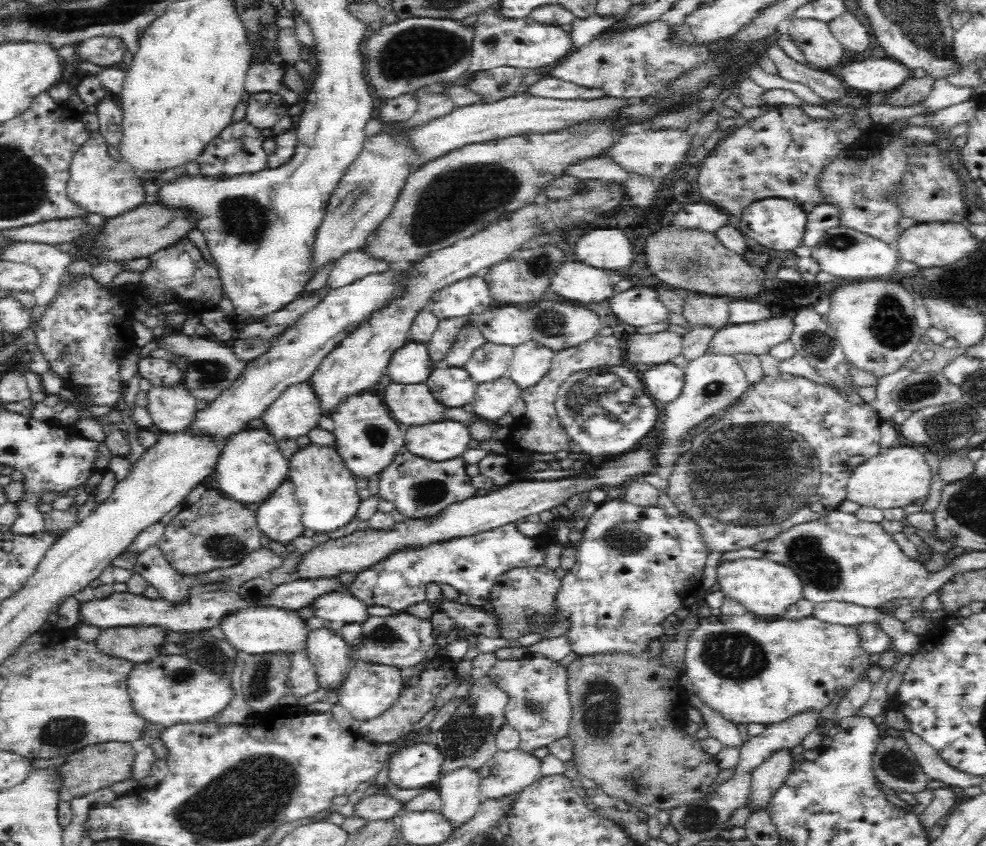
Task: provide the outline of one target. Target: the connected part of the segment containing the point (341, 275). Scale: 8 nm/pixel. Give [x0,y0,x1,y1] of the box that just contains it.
[324,251,402,290]

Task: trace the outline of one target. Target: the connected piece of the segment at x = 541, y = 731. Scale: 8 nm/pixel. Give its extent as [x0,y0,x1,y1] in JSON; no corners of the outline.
[494,651,574,756]

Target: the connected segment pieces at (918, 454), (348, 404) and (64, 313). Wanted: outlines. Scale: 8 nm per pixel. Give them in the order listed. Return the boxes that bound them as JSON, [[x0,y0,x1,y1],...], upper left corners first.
[[847,442,932,508],[333,391,405,487],[35,269,141,412]]

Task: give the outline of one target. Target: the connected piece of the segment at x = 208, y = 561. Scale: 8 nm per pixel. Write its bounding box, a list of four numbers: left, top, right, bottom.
[157,490,262,576]

